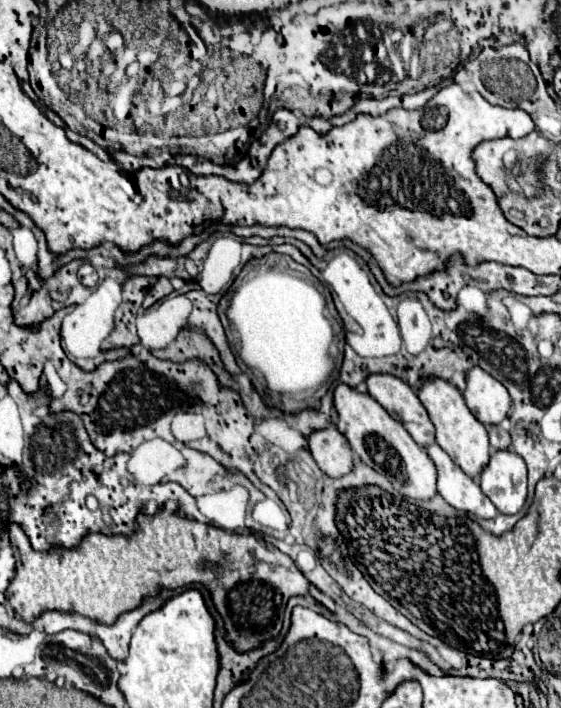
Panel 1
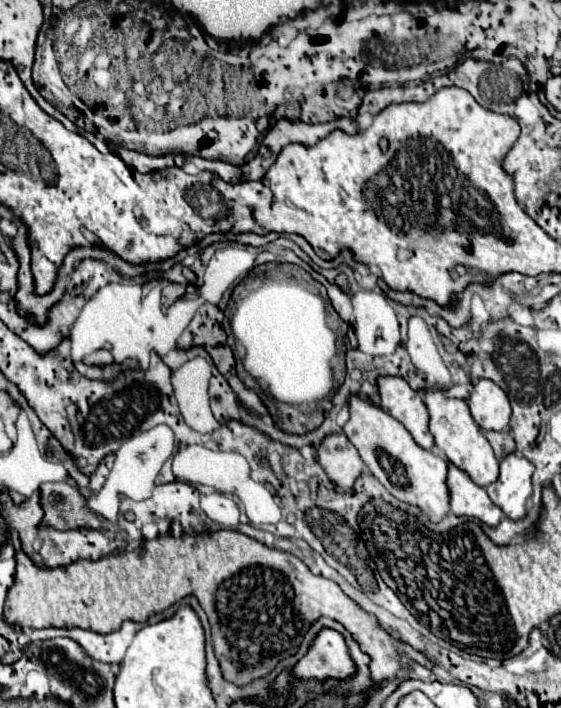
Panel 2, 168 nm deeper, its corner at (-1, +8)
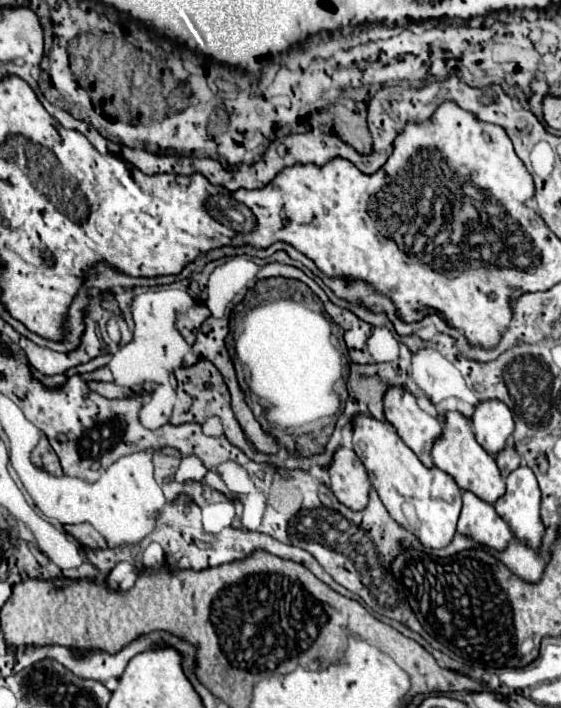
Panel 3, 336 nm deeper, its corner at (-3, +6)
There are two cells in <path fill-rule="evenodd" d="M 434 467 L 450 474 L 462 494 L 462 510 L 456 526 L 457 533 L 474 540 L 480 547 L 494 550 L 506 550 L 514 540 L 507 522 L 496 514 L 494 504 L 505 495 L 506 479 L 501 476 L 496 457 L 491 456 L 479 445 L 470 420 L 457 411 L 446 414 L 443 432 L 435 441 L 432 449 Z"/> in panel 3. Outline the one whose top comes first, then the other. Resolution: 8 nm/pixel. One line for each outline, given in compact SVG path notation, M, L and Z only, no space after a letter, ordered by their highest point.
M457 411L446 414L443 432L433 445L432 459L434 467L450 474L461 491L471 492L487 504L494 505L505 495L506 479L501 476L496 457L483 450L475 438L470 420Z
M471 492L462 494L462 510L456 529L457 533L474 540L480 547L493 551L506 550L514 540L511 528L496 514L494 505Z

